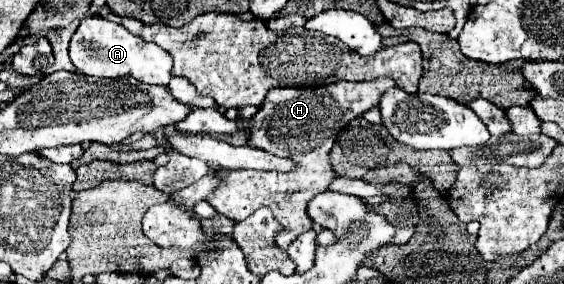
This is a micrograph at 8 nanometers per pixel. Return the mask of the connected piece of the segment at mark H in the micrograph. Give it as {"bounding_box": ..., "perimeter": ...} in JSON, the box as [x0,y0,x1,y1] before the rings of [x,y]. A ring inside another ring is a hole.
{"bounding_box":[210,78,392,248],"perimeter":[[[376,78],[370,82],[336,82],[326,86],[306,86],[306,88],[272,88],[266,96],[260,112],[252,118],[250,146],[258,146],[266,152],[286,156],[298,164],[294,172],[258,172],[258,170],[220,170],[222,188],[210,196],[210,204],[226,218],[240,222],[246,220],[256,208],[268,206],[274,218],[282,224],[282,240],[278,246],[286,248],[294,236],[312,228],[306,206],[308,202],[328,190],[334,172],[328,162],[332,144],[342,128],[346,128],[356,116],[362,116],[374,108],[382,94],[392,88],[390,78]]]}

